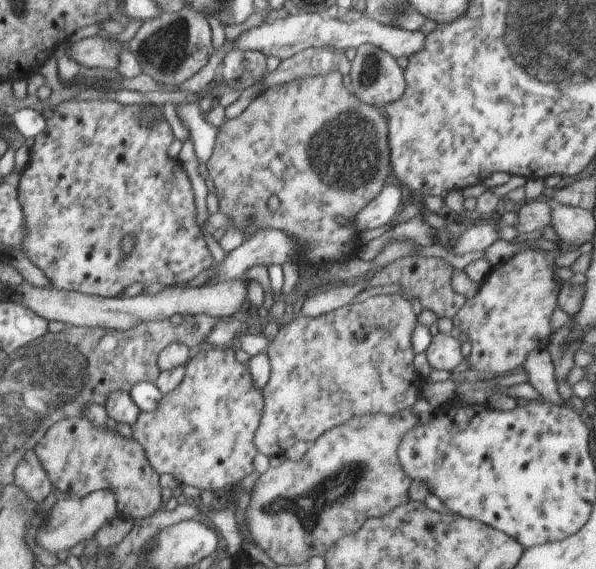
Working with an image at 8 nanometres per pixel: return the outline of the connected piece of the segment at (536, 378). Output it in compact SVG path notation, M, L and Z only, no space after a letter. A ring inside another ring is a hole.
M546 349L532 350L526 356L524 362L526 362L524 370L526 370L528 383L538 393L540 398L544 402L549 402L559 407L564 406L566 402L560 398L560 394L557 392L553 366Z

